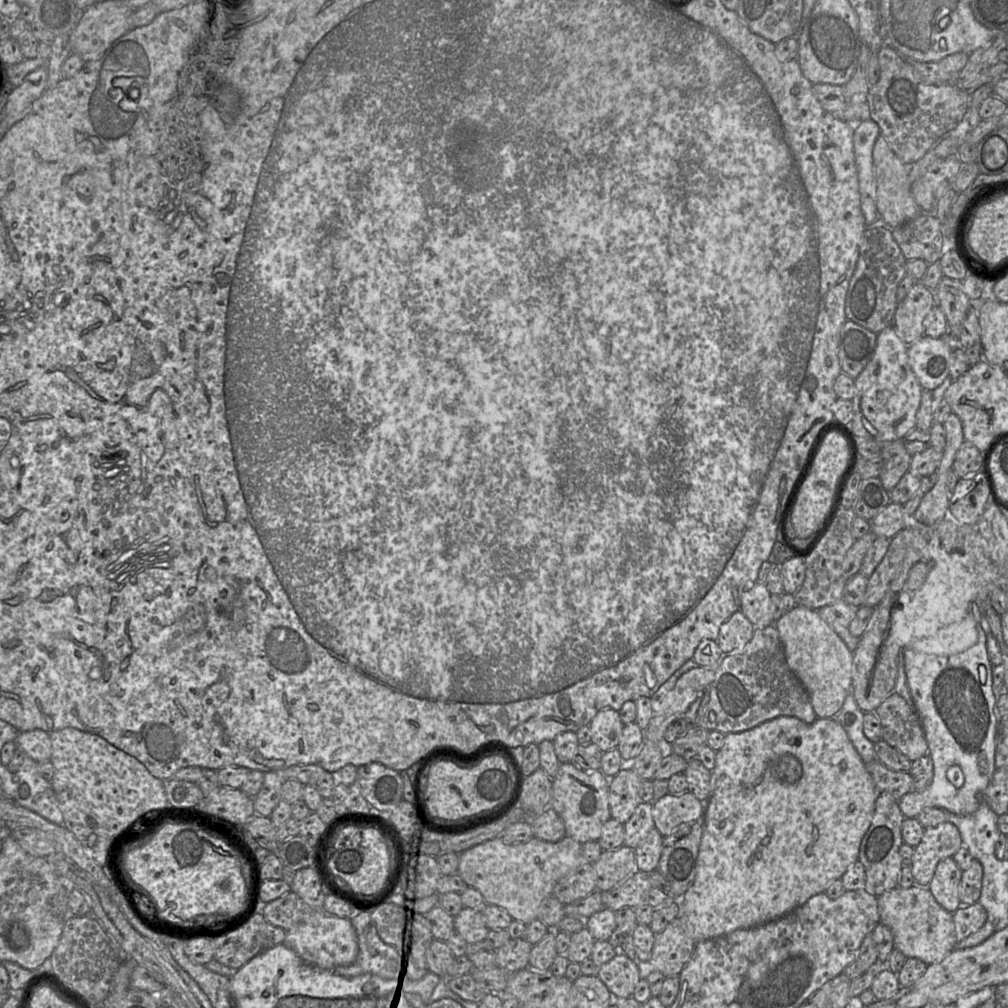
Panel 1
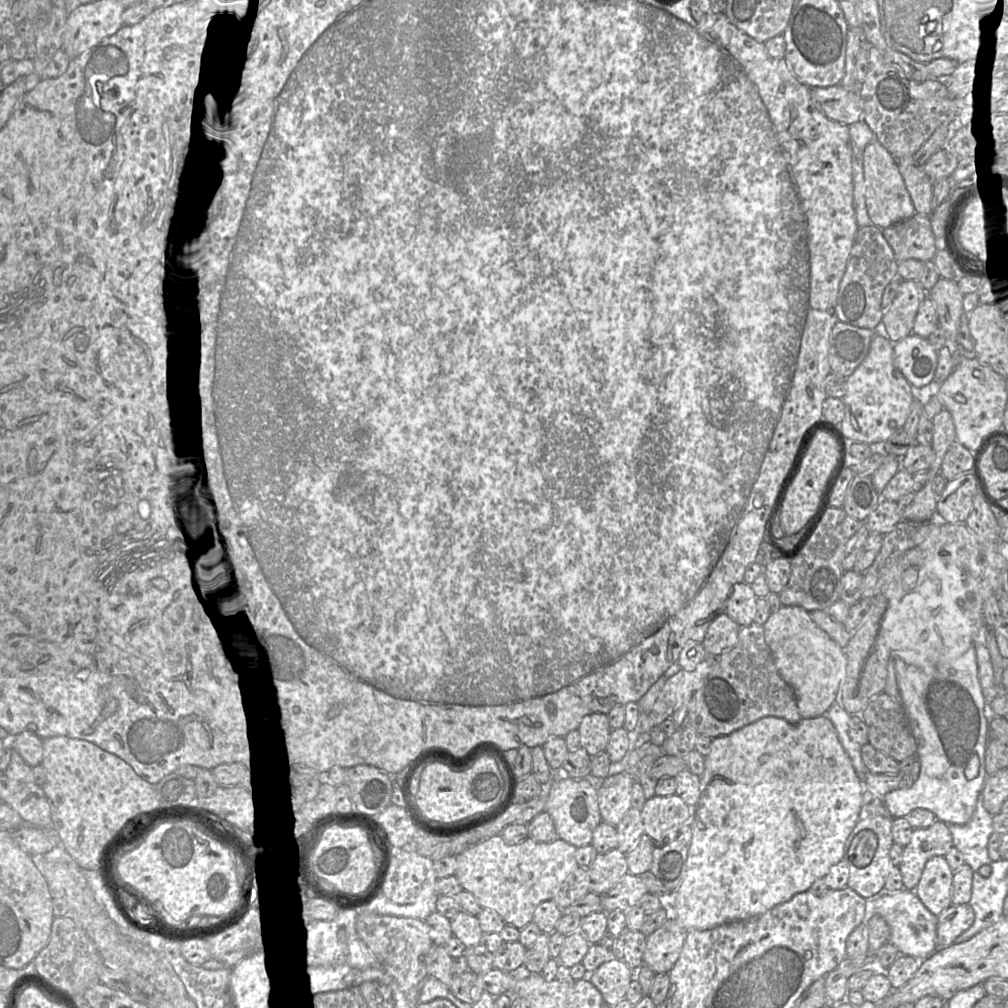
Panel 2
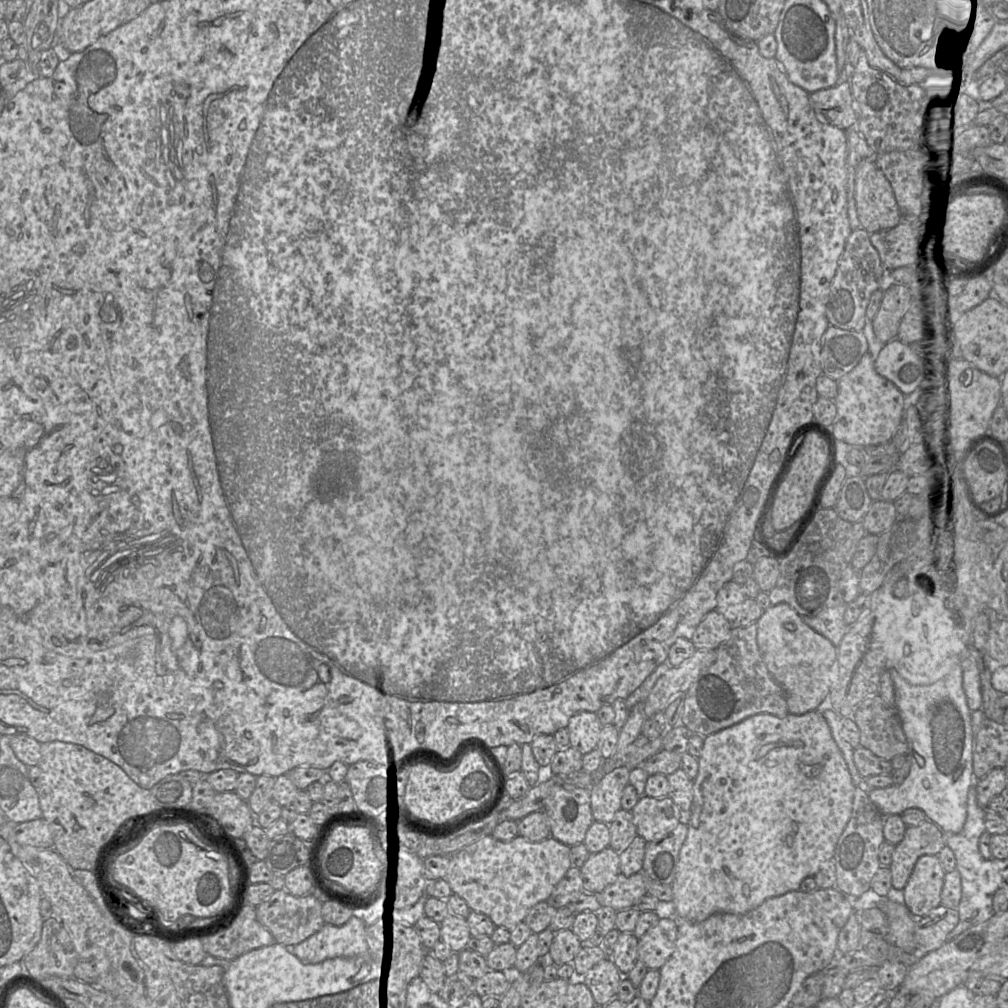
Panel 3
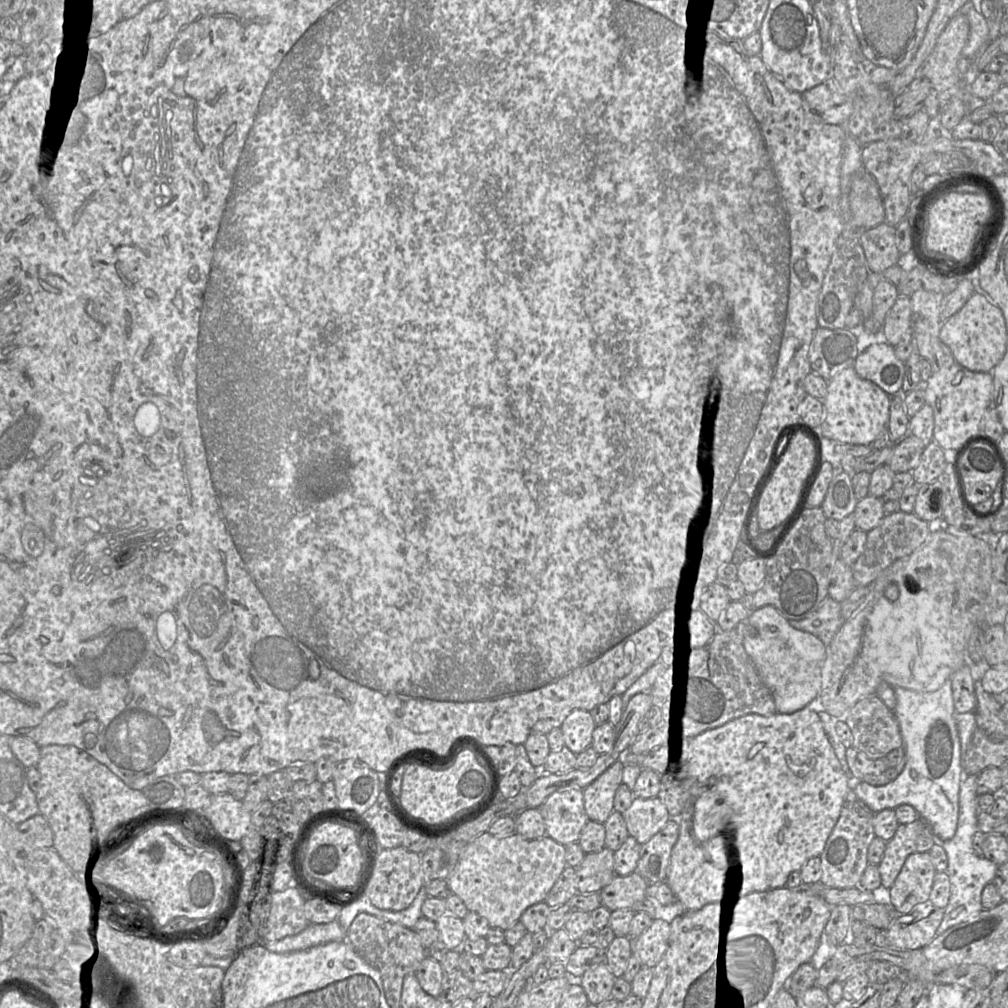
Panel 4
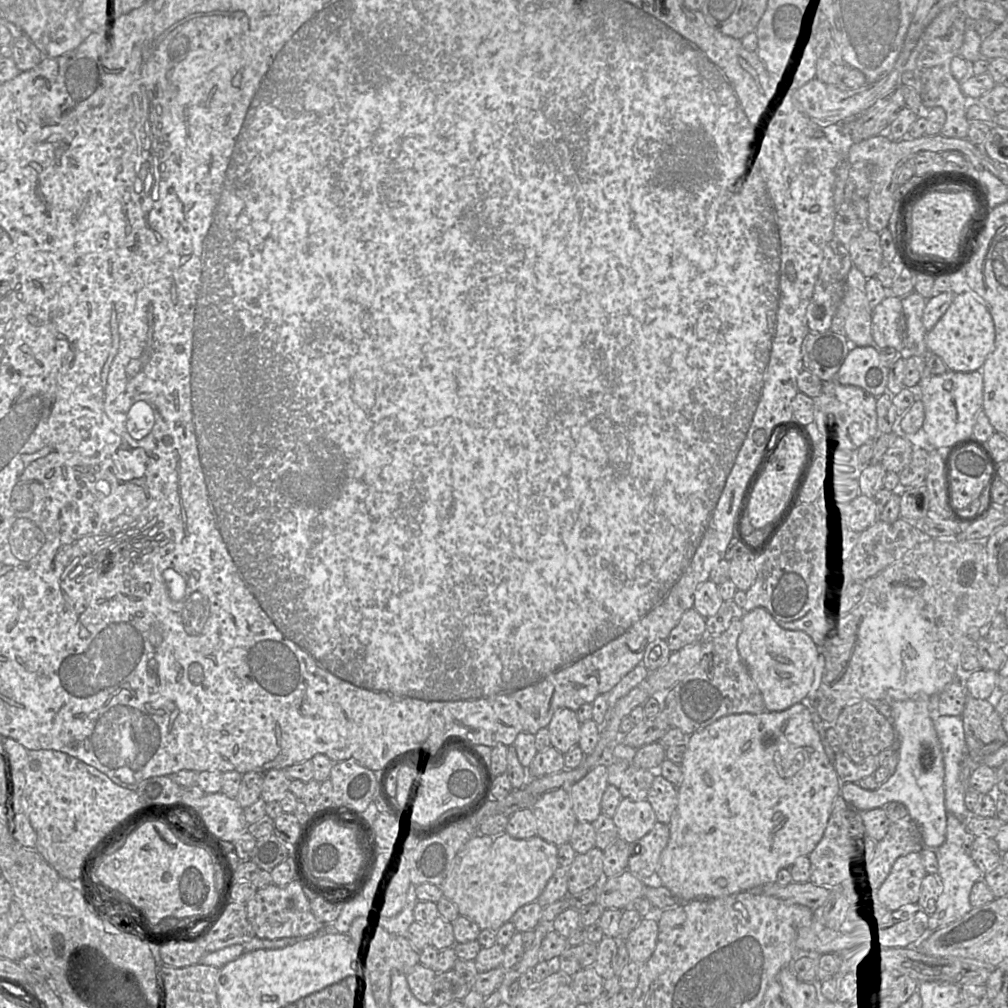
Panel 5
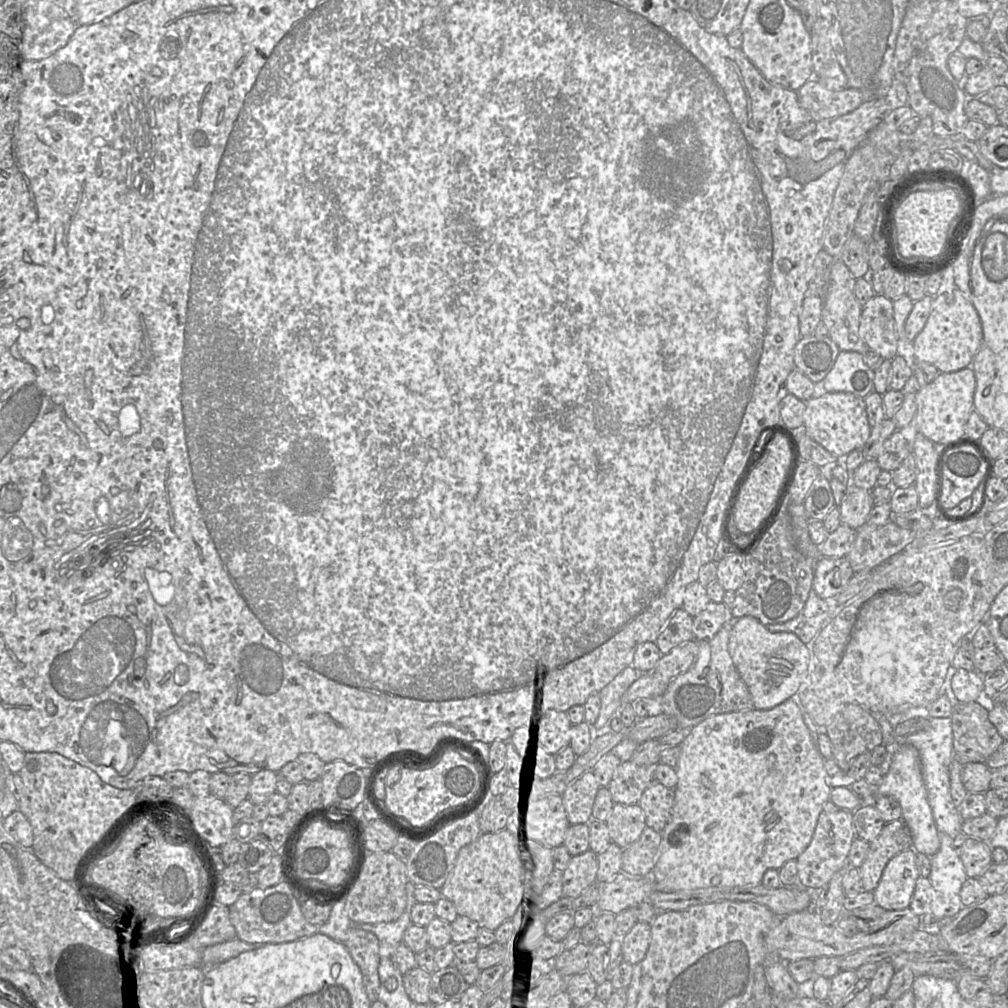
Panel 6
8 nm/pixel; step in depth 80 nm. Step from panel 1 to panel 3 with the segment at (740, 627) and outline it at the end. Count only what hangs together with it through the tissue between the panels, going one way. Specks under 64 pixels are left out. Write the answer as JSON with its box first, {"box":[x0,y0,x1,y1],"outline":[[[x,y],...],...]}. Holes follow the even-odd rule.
{"box":[690,610,732,650],"outline":[[[714,610],[699,623],[690,641],[696,650],[713,650],[730,638],[732,629],[731,623]]]}

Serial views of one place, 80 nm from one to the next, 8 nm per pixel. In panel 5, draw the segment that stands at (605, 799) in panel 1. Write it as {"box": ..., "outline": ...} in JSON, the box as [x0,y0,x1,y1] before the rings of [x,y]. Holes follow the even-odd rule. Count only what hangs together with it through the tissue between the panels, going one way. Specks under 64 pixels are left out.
{"box":[532,788,578,847],"outline":[[[558,788],[541,795],[534,803],[532,810],[537,821],[537,835],[557,847],[569,842],[578,820],[572,808],[569,788]]]}

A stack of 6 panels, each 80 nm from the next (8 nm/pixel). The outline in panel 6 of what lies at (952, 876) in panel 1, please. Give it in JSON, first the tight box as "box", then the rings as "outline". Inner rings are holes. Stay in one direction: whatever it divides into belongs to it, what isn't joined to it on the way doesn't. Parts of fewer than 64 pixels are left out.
{"box":[872,848,920,910],"outline":[[[910,848],[887,863],[877,887],[872,892],[876,905],[886,910],[909,908],[920,877],[916,857],[917,852]]]}

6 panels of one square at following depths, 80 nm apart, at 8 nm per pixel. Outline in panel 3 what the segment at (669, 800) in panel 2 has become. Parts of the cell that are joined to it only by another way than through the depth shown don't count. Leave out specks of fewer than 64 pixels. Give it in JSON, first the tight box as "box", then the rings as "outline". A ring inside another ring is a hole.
{"box":[631,795,682,842],"outline":[[[642,795],[631,810],[637,835],[652,842],[682,822],[681,809],[669,797]]]}

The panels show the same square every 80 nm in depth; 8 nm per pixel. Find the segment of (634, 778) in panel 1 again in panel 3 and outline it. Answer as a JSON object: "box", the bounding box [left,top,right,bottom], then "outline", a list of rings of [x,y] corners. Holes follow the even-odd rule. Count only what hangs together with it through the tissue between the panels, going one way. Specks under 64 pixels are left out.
{"box":[590,767,631,824],"outline":[[[617,767],[590,788],[591,811],[595,821],[609,824],[622,809],[621,798],[624,788],[629,784],[631,769]]]}

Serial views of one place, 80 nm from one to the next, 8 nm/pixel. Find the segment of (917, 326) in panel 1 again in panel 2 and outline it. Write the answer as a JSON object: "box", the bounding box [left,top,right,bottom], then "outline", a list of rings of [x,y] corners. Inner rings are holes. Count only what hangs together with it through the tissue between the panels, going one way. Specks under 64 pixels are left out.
{"box":[881,281,927,343],"outline":[[[902,281],[898,293],[884,311],[881,331],[893,343],[912,334],[916,314],[927,291],[917,281]]]}

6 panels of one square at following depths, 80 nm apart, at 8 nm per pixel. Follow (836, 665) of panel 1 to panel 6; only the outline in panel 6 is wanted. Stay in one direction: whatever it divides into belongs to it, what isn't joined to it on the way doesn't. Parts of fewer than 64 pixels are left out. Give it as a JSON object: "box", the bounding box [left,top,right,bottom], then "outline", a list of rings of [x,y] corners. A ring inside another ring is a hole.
{"box":[728,616,810,709],"outline":[[[753,616],[734,619],[728,648],[740,677],[749,689],[755,709],[772,709],[791,699],[807,678],[810,664],[808,645],[793,633],[769,631]]]}

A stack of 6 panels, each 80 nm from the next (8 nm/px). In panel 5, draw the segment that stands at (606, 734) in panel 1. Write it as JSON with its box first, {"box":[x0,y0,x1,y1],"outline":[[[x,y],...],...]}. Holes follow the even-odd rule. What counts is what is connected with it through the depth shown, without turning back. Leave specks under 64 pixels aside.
{"box":[549,708,581,754],"outline":[[[562,708],[557,710],[549,725],[551,745],[565,754],[573,746],[578,745],[581,722],[574,710]]]}

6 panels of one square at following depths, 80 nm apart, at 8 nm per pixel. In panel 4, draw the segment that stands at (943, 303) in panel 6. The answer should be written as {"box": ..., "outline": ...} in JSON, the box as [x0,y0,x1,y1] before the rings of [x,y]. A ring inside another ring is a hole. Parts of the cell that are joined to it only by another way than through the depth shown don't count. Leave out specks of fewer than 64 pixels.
{"box":[939,293,1007,373],"outline":[[[977,293],[942,323],[939,337],[950,348],[955,360],[973,372],[991,373],[1006,353],[1007,328],[1003,312],[989,299]]]}

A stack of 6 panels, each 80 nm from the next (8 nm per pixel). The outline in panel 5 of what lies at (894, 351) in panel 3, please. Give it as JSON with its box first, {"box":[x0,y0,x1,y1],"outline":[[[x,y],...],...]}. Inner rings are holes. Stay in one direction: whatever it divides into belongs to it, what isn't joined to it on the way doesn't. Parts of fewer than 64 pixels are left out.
{"box":[834,346,890,397],"outline":[[[871,346],[854,347],[845,358],[834,380],[843,385],[851,385],[878,397],[887,393],[890,367]]]}

